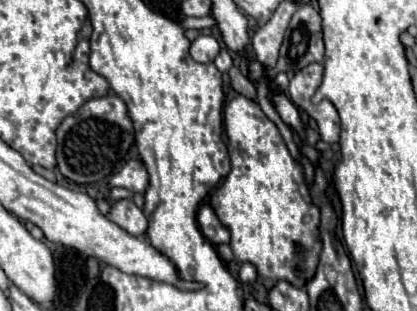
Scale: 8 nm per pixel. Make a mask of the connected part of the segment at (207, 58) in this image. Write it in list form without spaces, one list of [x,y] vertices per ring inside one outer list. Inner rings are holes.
[[[201,34],[195,42],[191,42],[191,56],[195,62],[201,64],[213,62],[217,54],[219,54],[219,42],[209,34]]]

